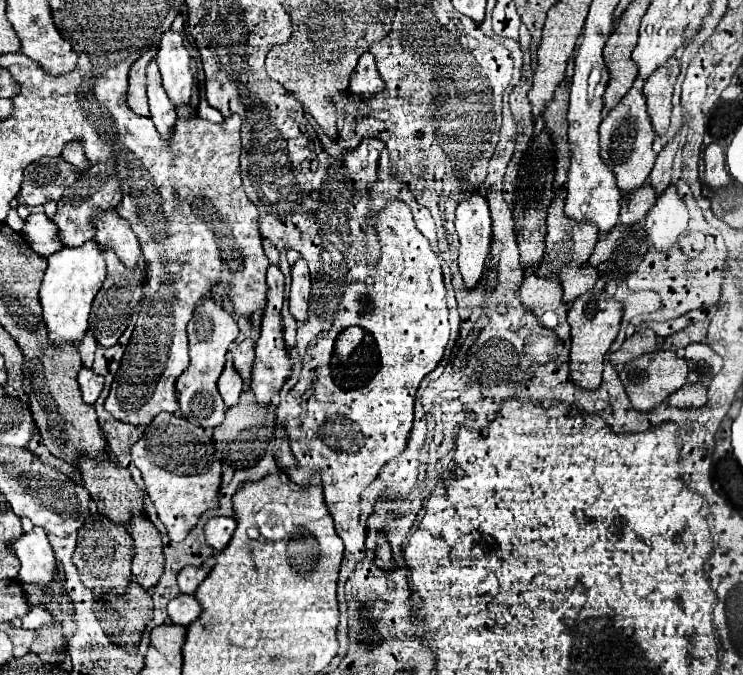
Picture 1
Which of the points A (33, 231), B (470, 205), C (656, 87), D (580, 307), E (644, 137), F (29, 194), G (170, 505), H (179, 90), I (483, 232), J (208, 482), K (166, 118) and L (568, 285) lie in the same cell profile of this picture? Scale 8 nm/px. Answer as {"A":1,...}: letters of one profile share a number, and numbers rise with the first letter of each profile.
{"A":1,"B":2,"C":3,"D":4,"E":5,"F":6,"G":7,"H":8,"I":2,"J":7,"K":9,"L":10}

